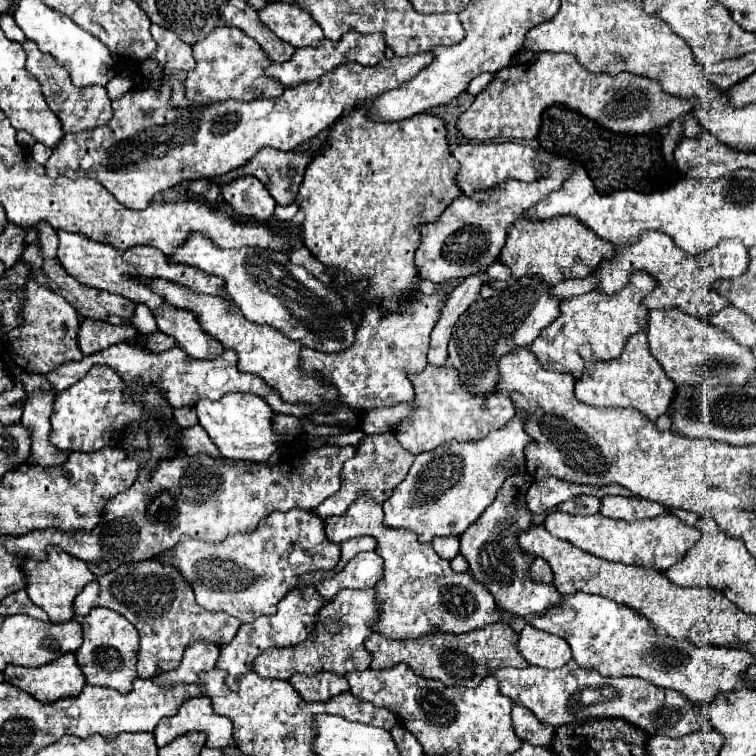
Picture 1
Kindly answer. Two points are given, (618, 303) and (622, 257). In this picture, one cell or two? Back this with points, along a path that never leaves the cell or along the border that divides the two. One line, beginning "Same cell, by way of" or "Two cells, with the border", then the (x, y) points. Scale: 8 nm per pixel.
Two cells, with the border (596, 289), (601, 294), (613, 295), (625, 288), (629, 284), (631, 276), (638, 271), (647, 272), (649, 275)

